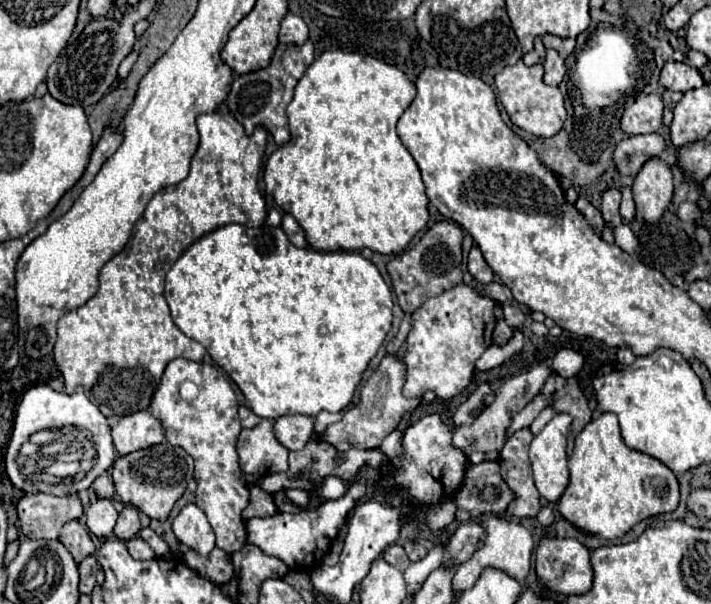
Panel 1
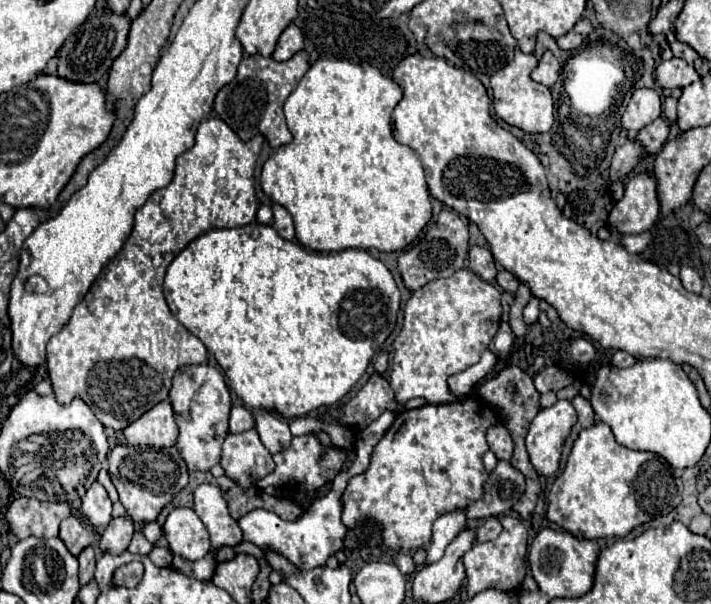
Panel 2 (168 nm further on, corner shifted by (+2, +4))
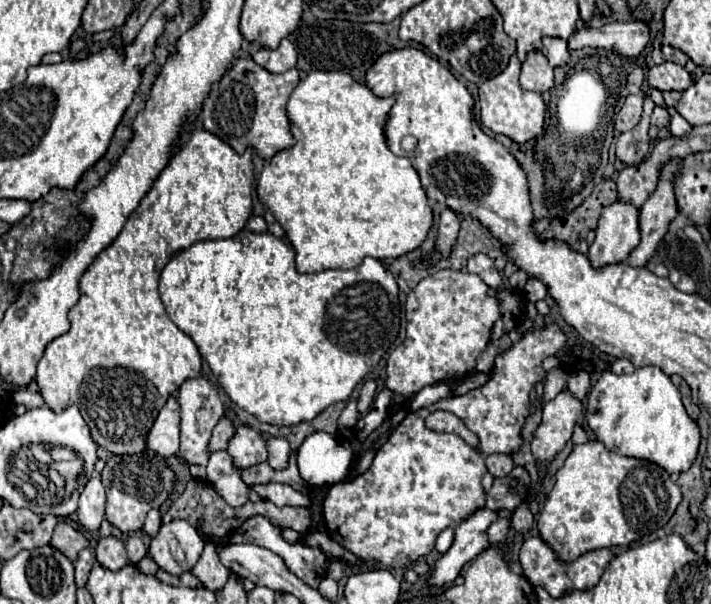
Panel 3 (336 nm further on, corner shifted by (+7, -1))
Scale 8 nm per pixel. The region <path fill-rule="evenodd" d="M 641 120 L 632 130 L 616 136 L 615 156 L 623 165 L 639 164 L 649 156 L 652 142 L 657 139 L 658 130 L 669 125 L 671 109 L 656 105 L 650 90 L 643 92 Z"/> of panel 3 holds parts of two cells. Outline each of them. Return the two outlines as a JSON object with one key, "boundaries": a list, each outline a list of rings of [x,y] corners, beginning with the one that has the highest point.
{"boundaries":[[[[644,90],[643,97],[643,112],[638,125],[616,136],[615,156],[621,160],[623,165],[639,164],[650,153],[652,141],[649,138],[649,126],[654,107],[657,105],[652,100],[650,90]]],[[[666,105],[655,106],[651,115],[651,125],[649,126],[649,138],[652,142],[657,139],[658,130],[669,125],[671,119],[671,109]]]]}

